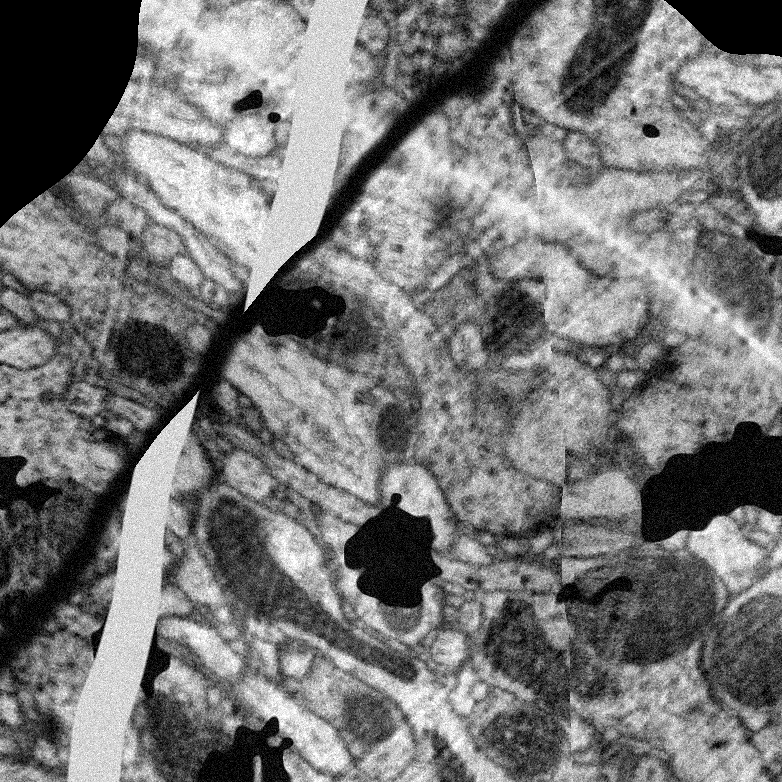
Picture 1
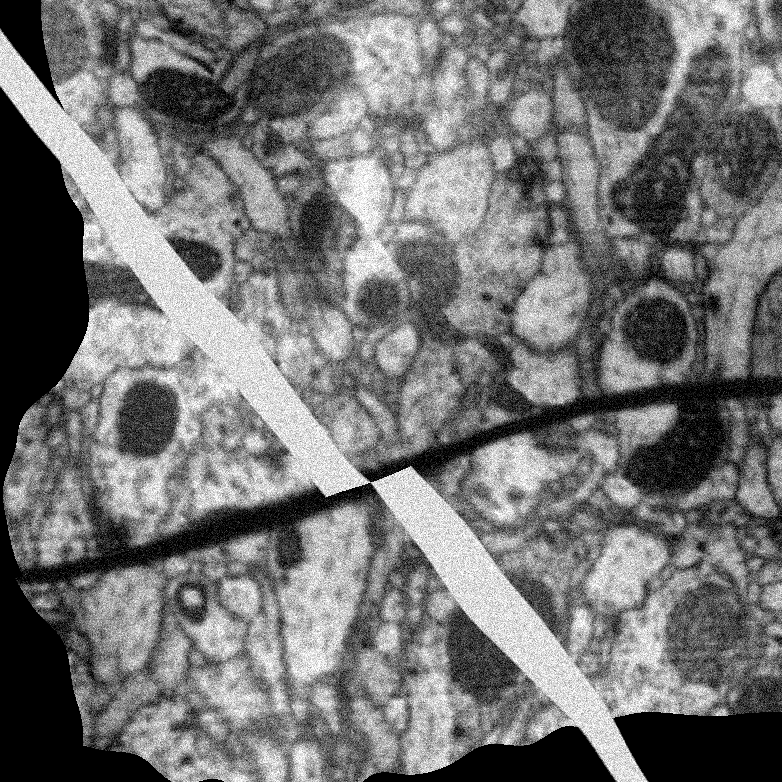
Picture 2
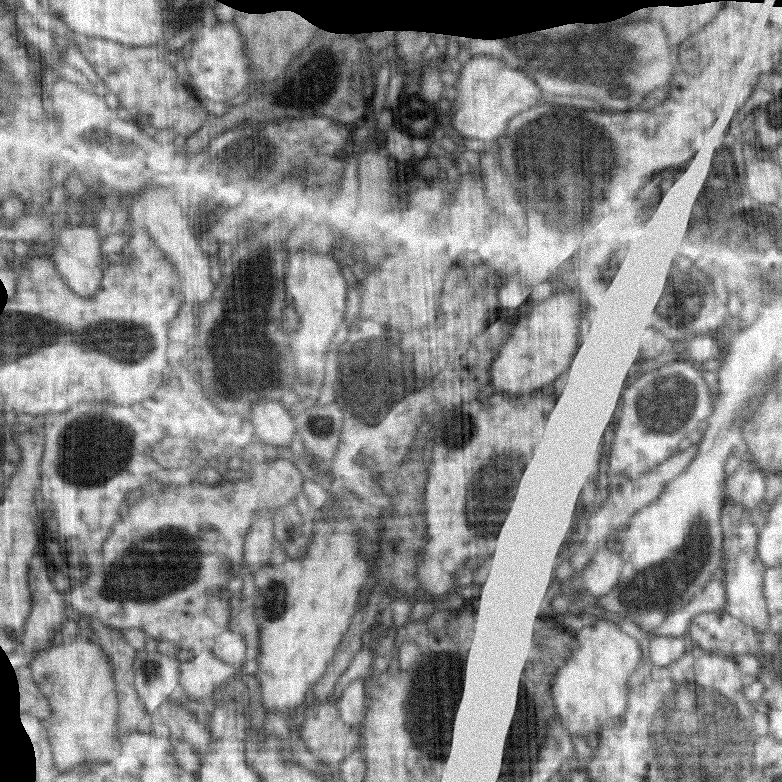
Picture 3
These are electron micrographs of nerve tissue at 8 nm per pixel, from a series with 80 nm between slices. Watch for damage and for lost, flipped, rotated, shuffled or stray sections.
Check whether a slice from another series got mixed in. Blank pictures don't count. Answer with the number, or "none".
none

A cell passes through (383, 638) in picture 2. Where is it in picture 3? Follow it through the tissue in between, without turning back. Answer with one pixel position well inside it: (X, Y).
(352, 709)

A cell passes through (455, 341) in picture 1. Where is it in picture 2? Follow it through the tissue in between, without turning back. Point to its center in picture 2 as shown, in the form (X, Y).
(394, 355)

